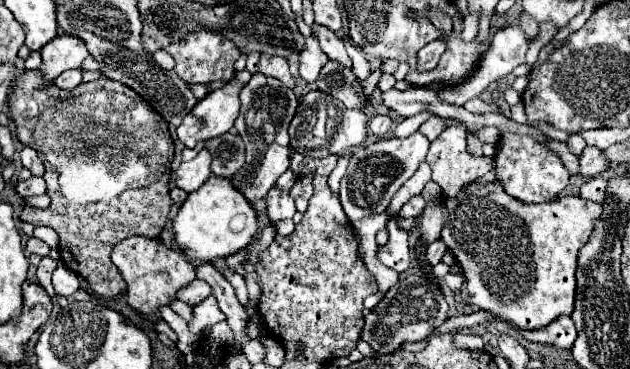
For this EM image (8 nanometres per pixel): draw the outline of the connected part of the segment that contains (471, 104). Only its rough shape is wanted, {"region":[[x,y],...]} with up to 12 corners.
{"region":[[480,98],[468,100],[464,108],[482,114],[498,112],[496,104],[486,104]]}

